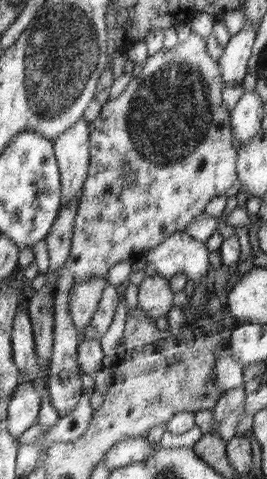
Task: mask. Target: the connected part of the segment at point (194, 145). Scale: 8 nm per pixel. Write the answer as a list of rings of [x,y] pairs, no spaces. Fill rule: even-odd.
[[[192,32],[183,43],[178,43],[173,49],[159,50],[154,55],[146,58],[143,62],[143,70],[141,73],[133,78],[125,91],[115,99],[109,99],[101,109],[99,116],[90,124],[91,125],[91,160],[88,164],[88,178],[85,179],[82,194],[78,198],[78,209],[73,225],[73,238],[69,258],[63,263],[63,266],[58,270],[58,282],[56,283],[56,294],[54,297],[54,334],[53,334],[53,352],[51,356],[50,368],[48,369],[48,392],[53,408],[57,410],[59,417],[67,417],[71,415],[75,408],[77,401],[82,395],[82,372],[79,369],[79,362],[77,362],[77,352],[80,336],[77,334],[75,322],[71,320],[69,313],[69,296],[72,293],[75,283],[85,281],[91,276],[107,277],[109,270],[118,262],[127,259],[135,259],[141,254],[145,253],[150,248],[159,246],[168,236],[175,234],[175,232],[184,228],[197,216],[205,210],[207,202],[215,196],[235,196],[239,192],[239,180],[237,180],[237,172],[235,172],[235,162],[237,162],[237,150],[233,148],[233,131],[232,126],[229,126],[229,112],[223,106],[221,100],[221,90],[223,90],[223,72],[219,72],[219,65],[210,54],[207,54],[205,48],[205,40],[201,40],[198,34]],[[130,168],[137,174],[137,181],[128,183],[124,181],[124,170]]]

